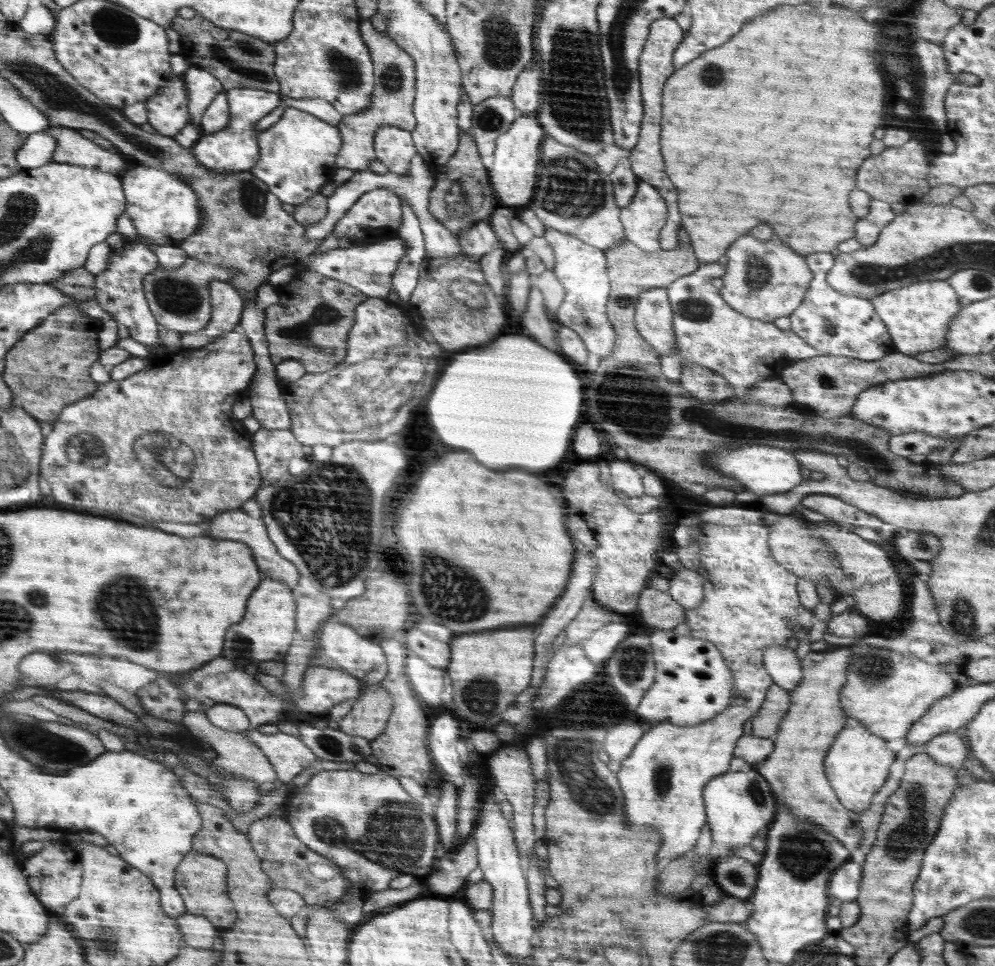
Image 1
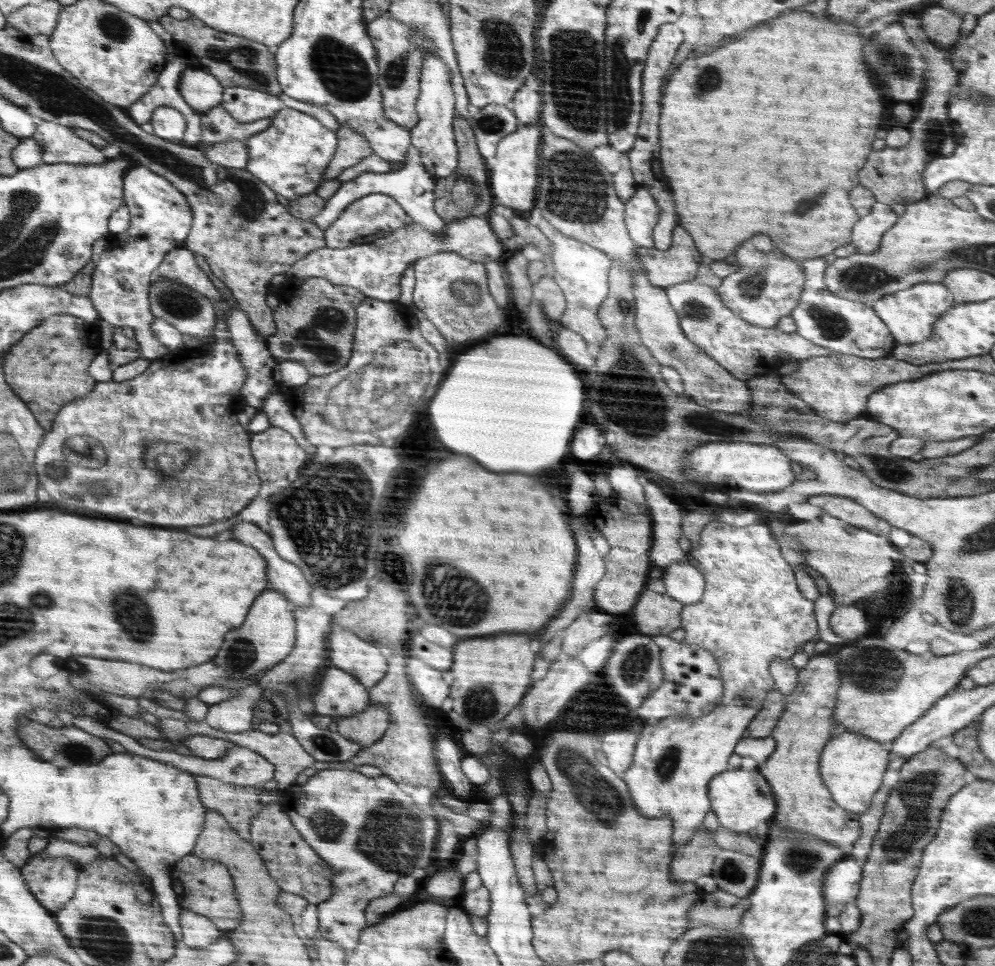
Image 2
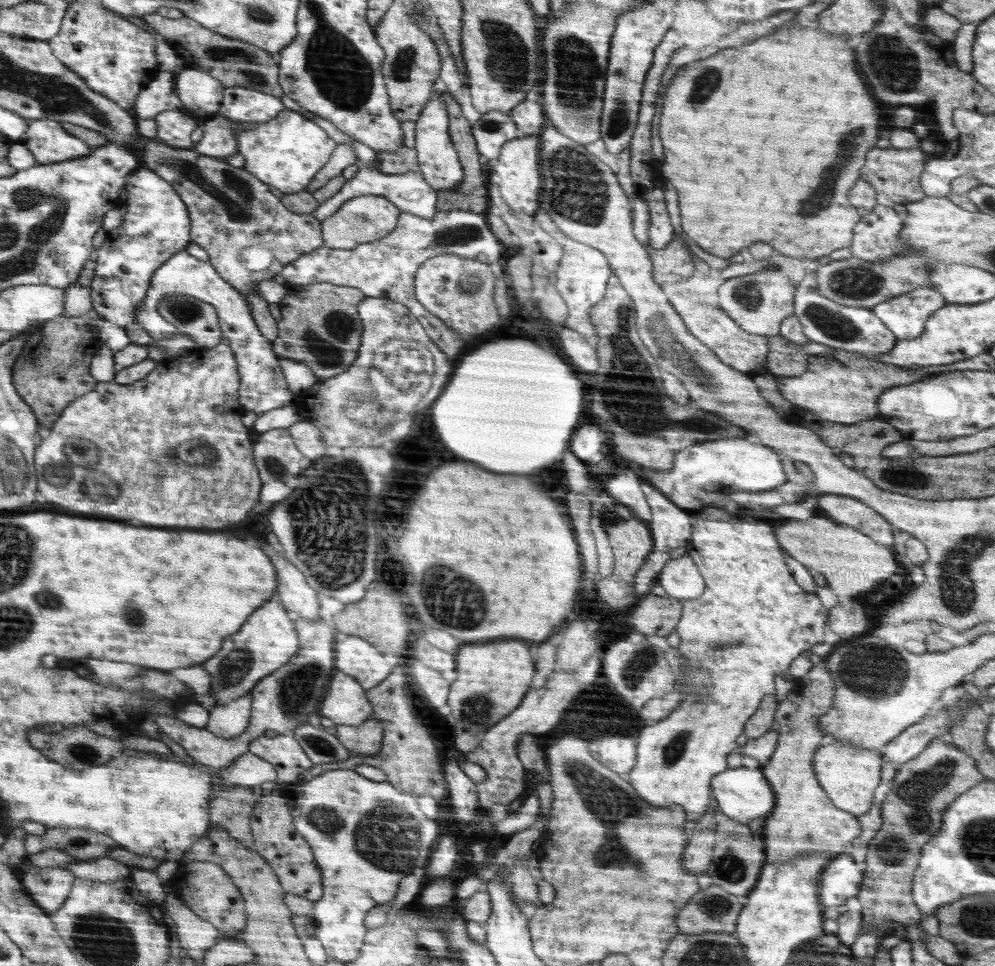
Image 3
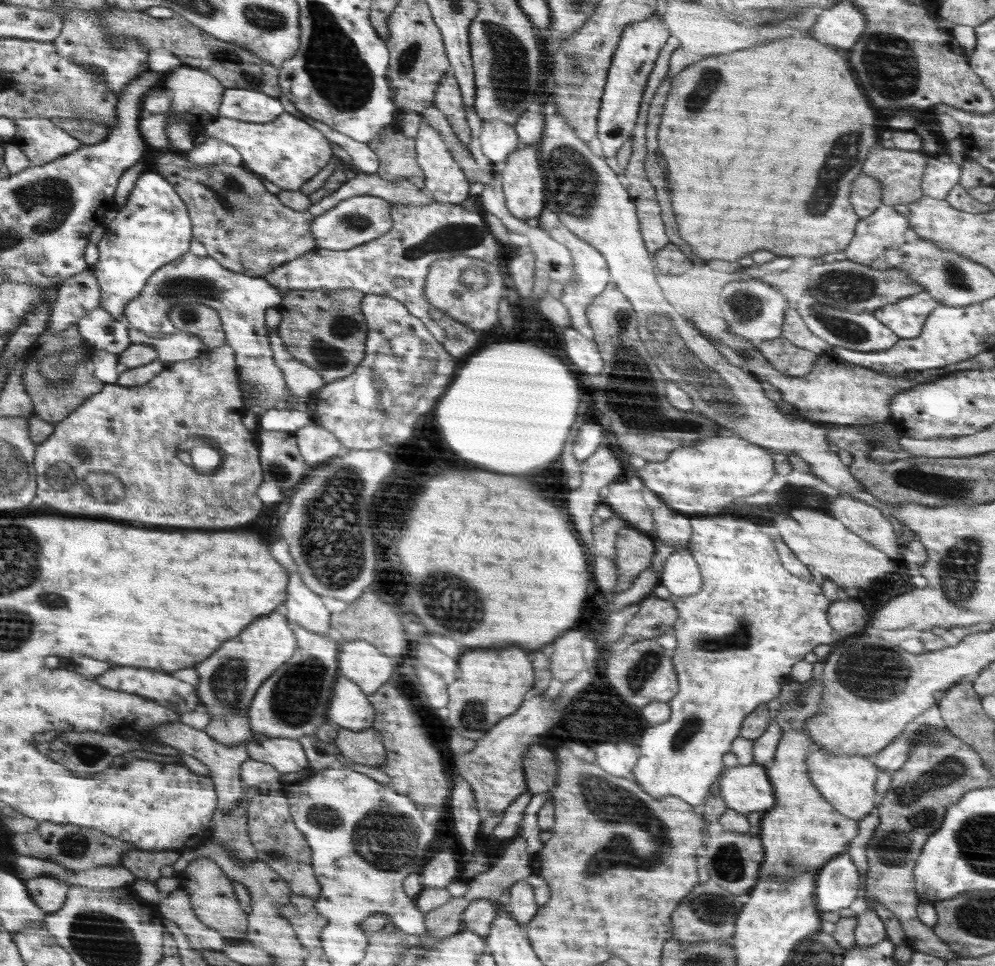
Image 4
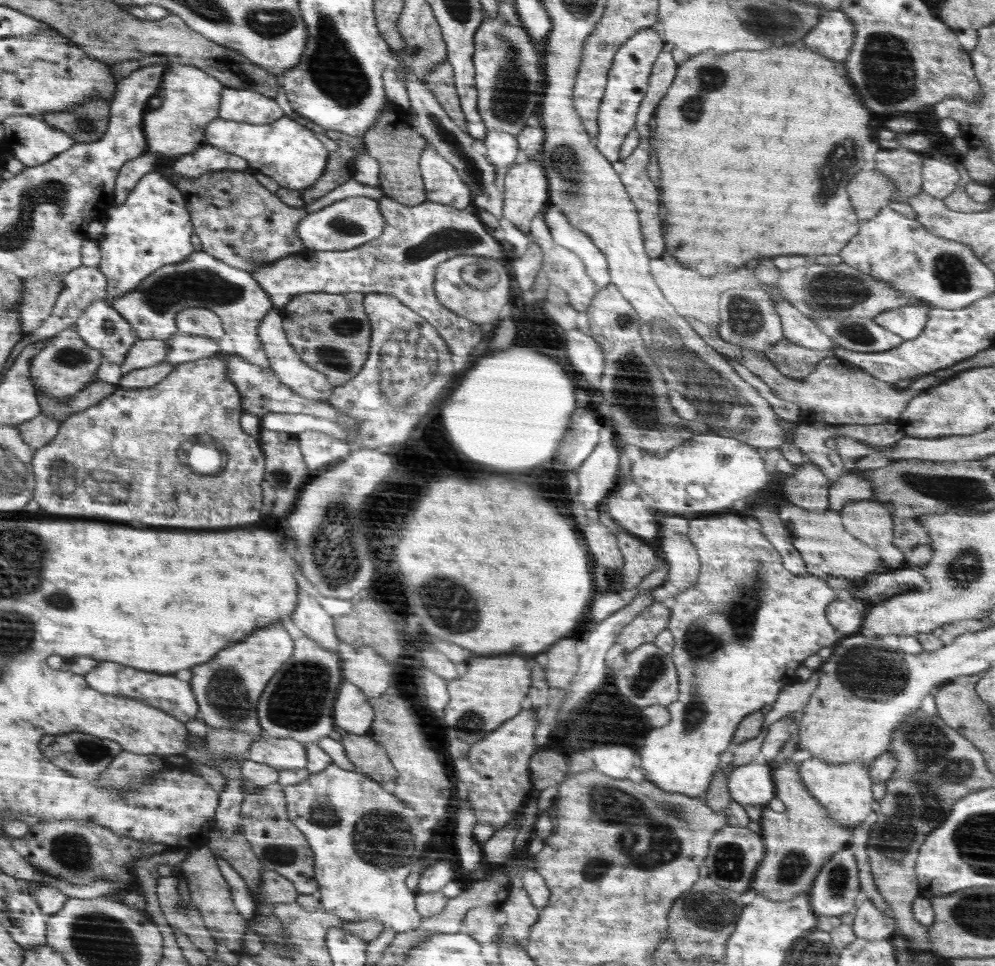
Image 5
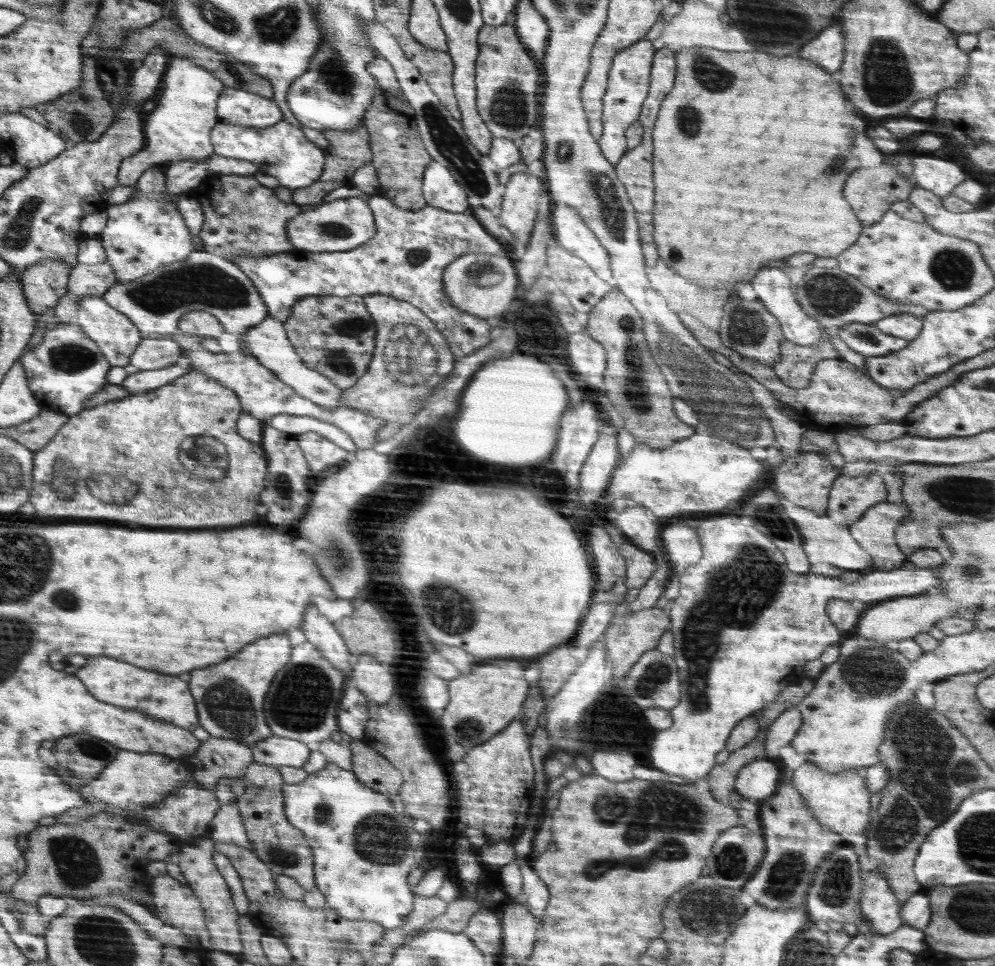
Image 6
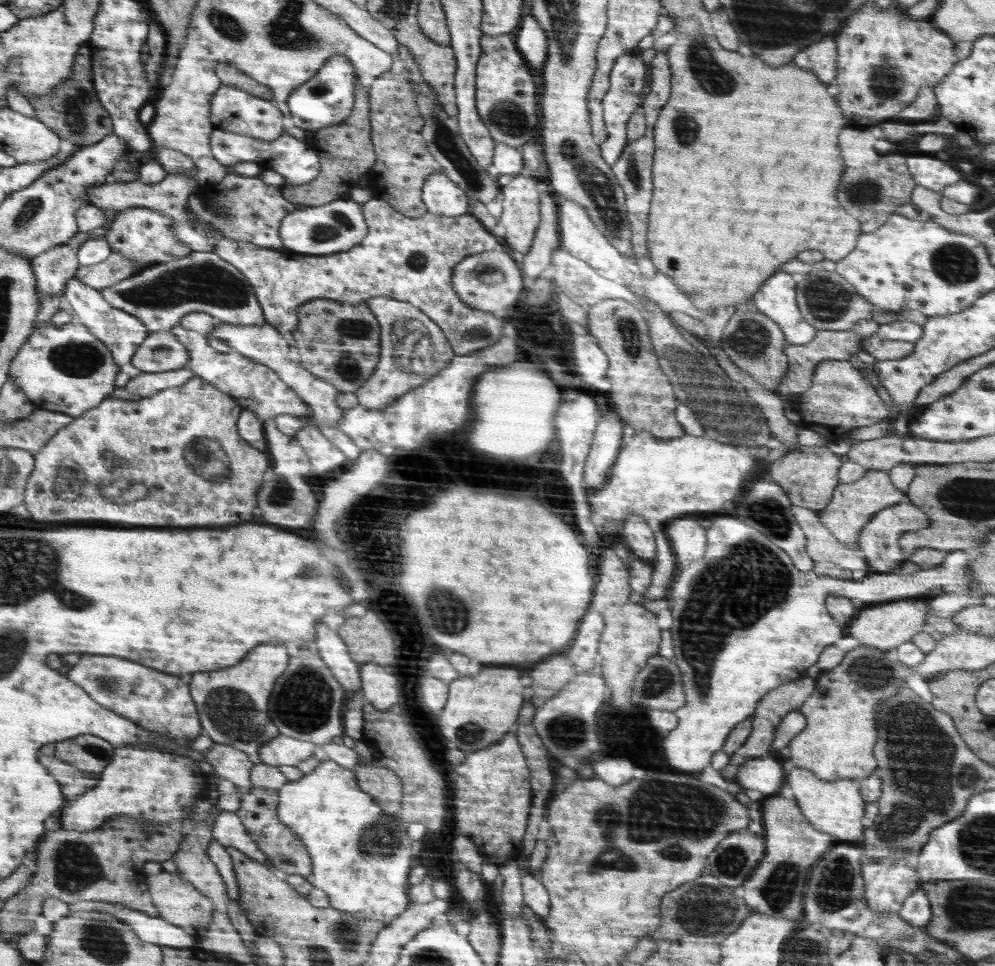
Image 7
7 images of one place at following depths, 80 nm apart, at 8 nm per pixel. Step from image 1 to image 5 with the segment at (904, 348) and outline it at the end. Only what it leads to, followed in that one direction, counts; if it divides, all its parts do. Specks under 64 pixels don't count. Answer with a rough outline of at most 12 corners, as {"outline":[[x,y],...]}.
{"outline":[[925,302],[882,312],[873,321],[914,340],[931,308]]}

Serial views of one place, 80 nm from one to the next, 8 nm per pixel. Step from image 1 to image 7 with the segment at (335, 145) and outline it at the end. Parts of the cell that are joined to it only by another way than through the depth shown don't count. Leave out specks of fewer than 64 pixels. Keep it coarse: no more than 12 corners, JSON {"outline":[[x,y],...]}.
{"outline":[[213,129],[225,168],[254,161],[305,186],[319,175],[319,151],[284,132],[275,141]]}

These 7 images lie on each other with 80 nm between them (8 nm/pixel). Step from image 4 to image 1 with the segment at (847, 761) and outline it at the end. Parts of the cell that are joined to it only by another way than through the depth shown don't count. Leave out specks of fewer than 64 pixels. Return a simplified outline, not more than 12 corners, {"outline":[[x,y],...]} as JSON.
{"outline":[[851,722],[824,759],[842,806],[866,810],[896,754]]}

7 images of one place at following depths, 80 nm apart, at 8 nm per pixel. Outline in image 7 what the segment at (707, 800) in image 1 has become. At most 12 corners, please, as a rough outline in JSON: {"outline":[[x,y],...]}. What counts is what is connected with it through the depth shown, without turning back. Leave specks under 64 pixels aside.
{"outline":[[771,753],[746,761],[736,772],[743,790],[767,798],[786,778],[780,757]]}

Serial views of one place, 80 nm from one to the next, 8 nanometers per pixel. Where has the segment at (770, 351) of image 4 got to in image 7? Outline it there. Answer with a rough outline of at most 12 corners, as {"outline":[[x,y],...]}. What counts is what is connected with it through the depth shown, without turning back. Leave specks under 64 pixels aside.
{"outline":[[817,331],[809,344],[786,344],[778,396],[800,394],[825,360],[862,352],[847,331]]}

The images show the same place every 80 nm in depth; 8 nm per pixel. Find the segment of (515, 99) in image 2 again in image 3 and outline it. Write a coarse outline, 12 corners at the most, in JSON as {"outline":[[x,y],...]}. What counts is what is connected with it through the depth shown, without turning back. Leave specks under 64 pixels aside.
{"outline":[[537,93],[524,97],[509,116],[521,136],[539,136],[545,114]]}

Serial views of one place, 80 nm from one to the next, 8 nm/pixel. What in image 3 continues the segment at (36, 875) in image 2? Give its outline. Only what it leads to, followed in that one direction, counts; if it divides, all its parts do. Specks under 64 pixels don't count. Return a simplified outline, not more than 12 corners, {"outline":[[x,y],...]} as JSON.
{"outline":[[62,867],[23,869],[30,900],[44,911],[64,906],[76,882]]}

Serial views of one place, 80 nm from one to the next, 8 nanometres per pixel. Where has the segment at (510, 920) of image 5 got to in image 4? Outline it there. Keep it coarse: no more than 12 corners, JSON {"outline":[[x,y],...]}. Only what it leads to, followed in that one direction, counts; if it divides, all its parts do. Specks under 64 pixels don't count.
{"outline":[[526,879],[514,881],[503,901],[522,926],[540,907]]}

